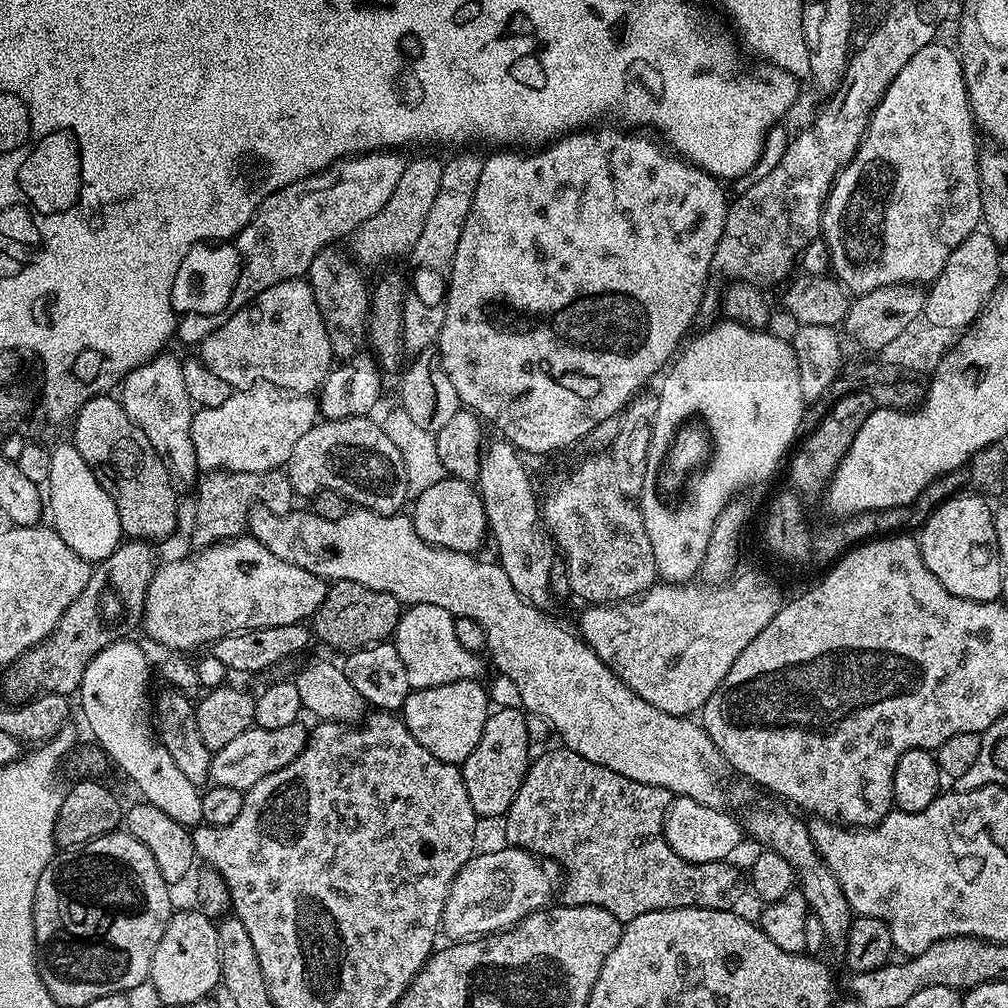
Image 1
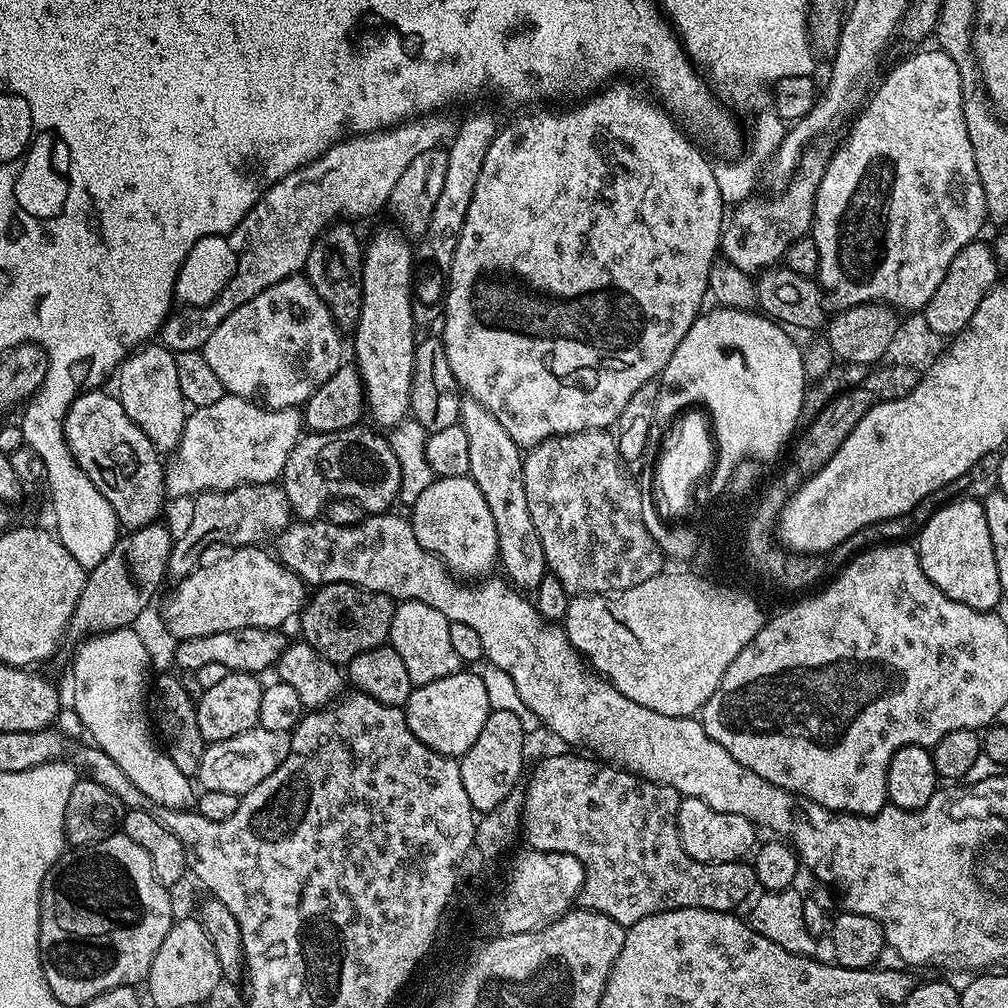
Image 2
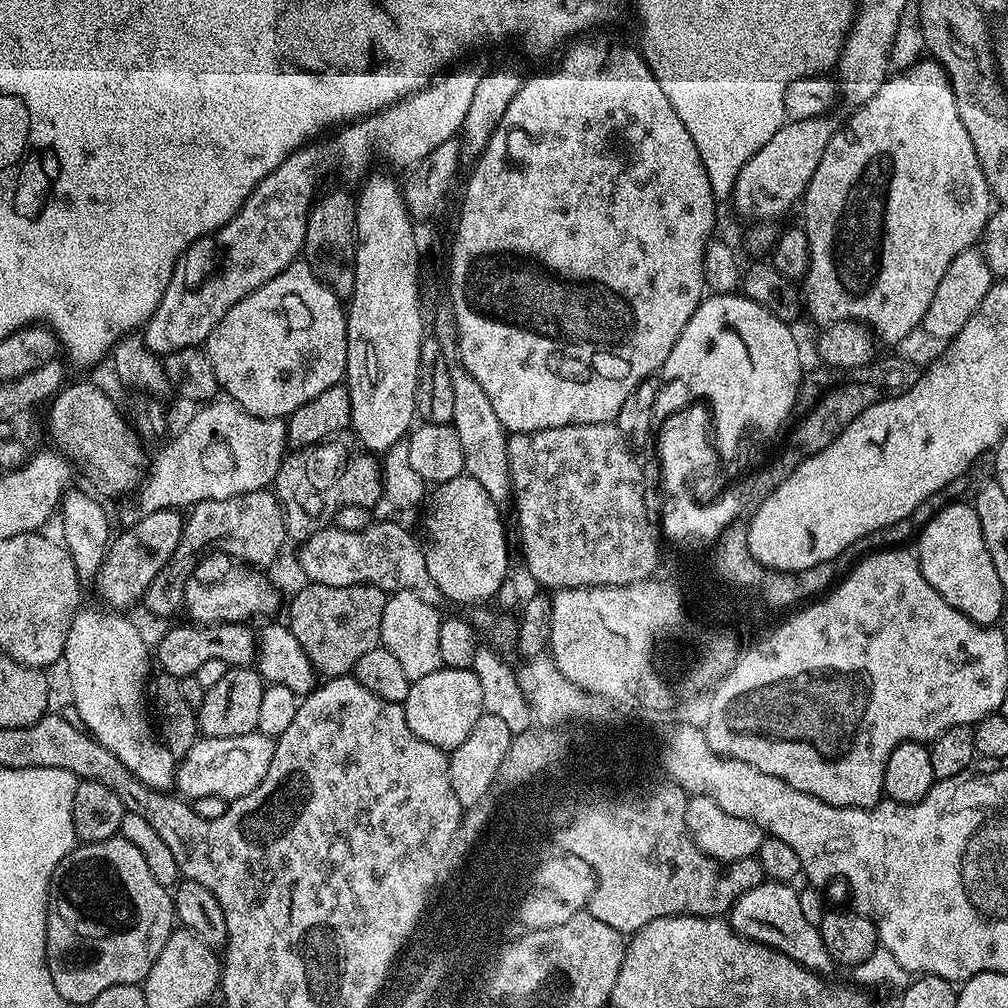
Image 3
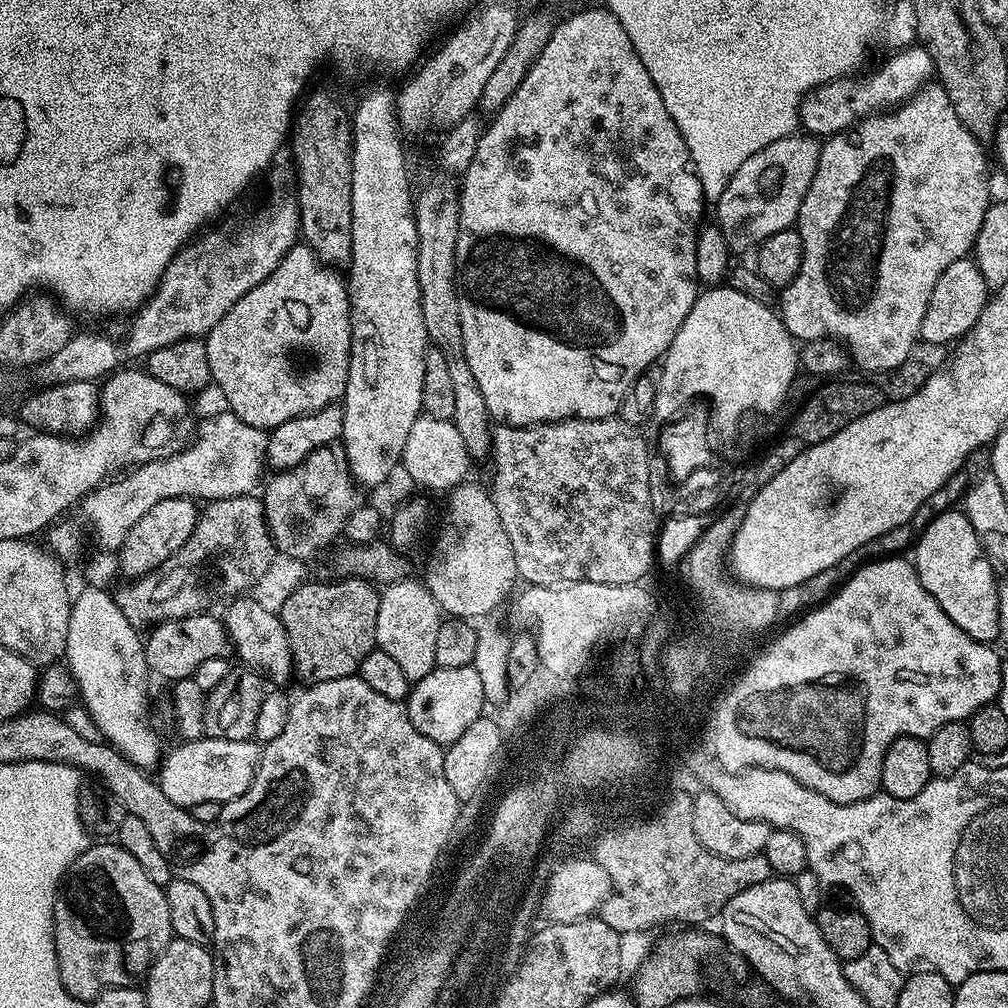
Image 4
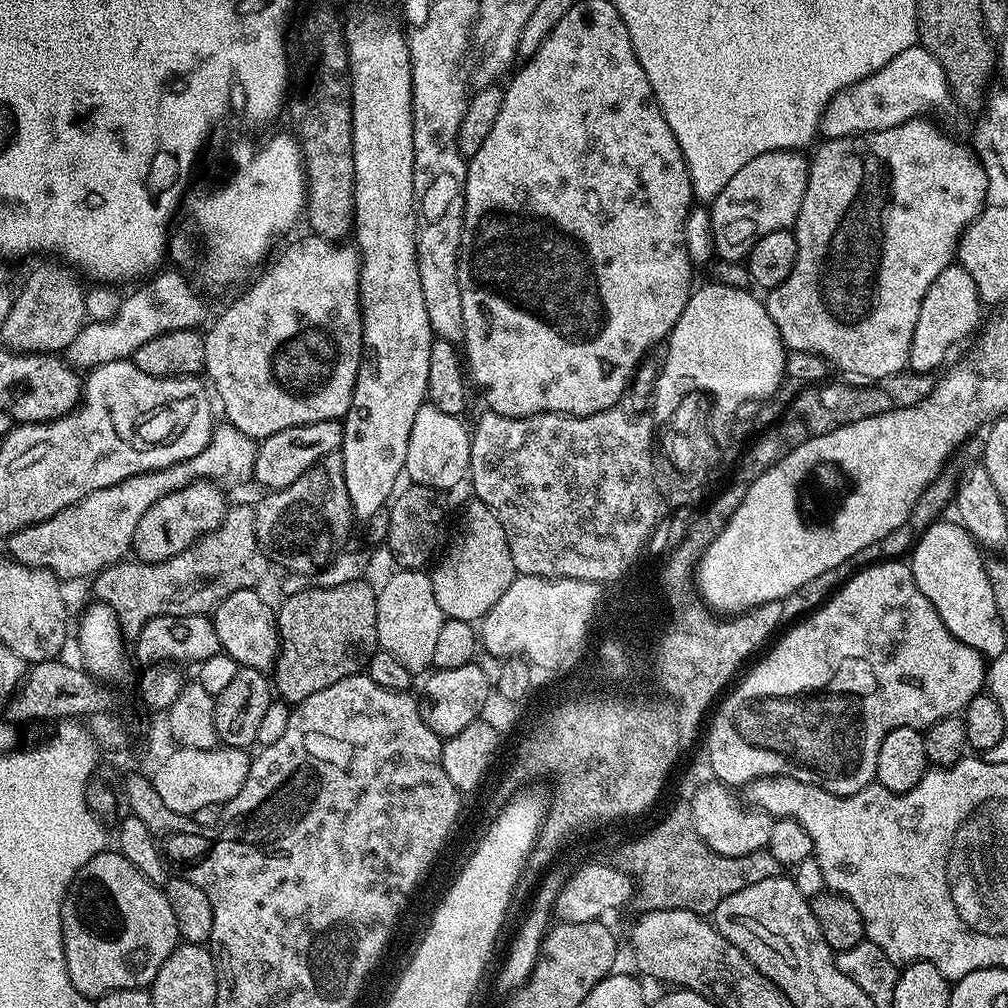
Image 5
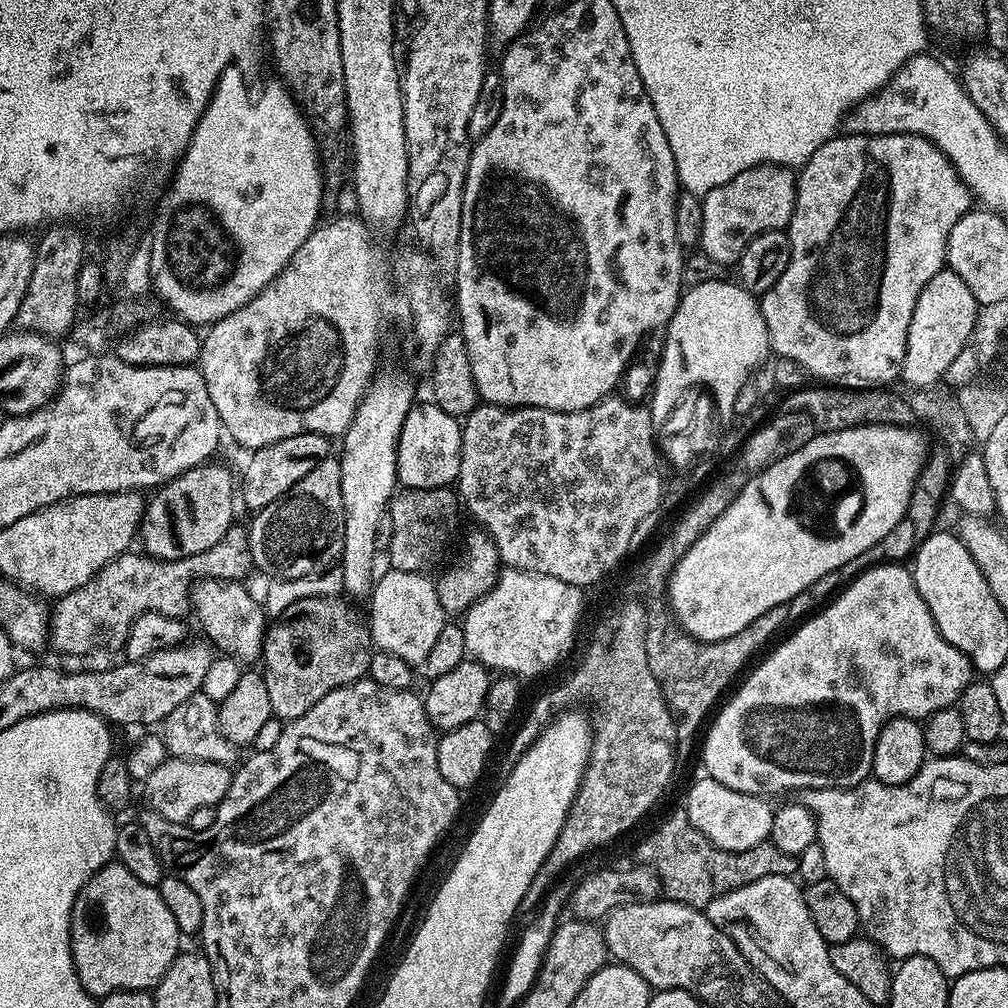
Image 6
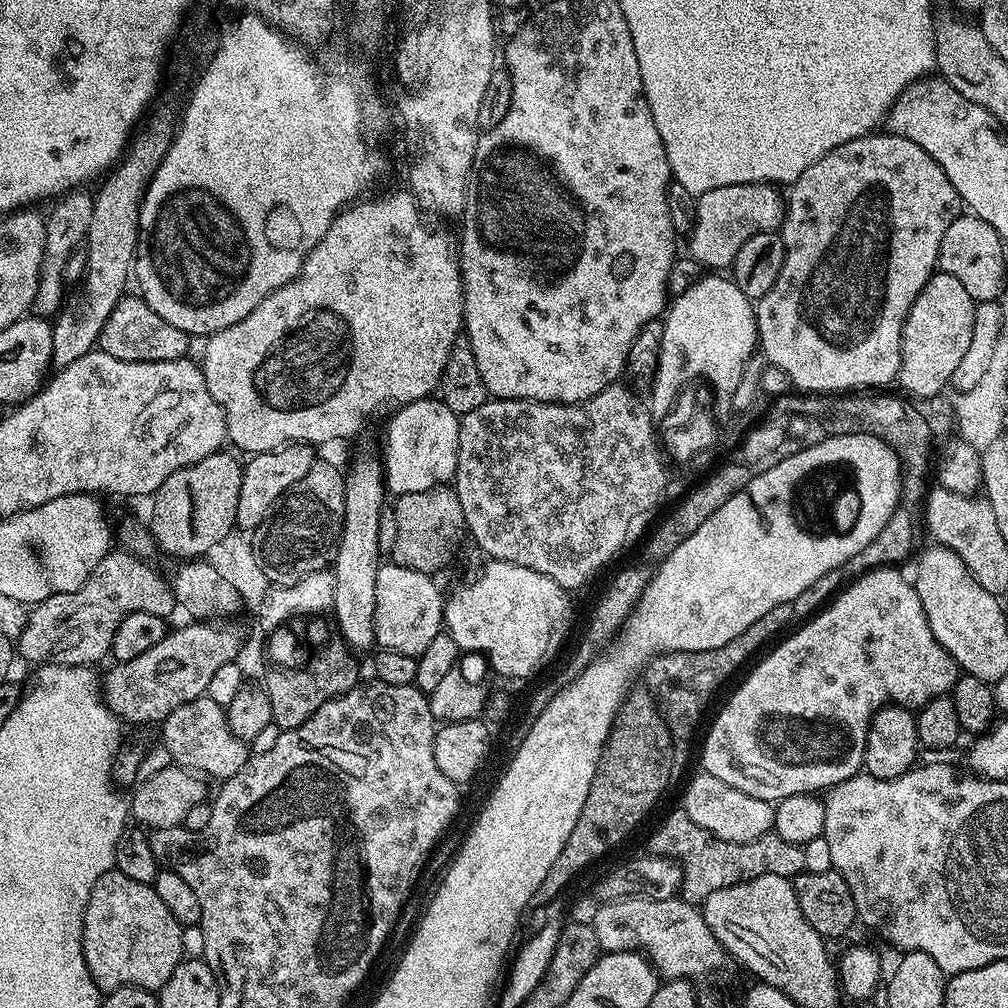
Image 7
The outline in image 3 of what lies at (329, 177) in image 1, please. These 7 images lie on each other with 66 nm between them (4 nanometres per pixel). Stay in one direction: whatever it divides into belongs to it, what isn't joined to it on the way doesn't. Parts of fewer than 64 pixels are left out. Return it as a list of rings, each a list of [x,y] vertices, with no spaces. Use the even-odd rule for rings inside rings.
[[[476,68],[452,71],[437,75],[426,87],[406,99],[341,127],[337,131],[341,132],[328,146],[329,158],[340,160],[341,170],[357,181],[369,171],[367,168],[372,164],[372,151],[381,152],[390,163],[397,164],[403,170],[419,164],[426,154],[430,154],[430,150],[442,146],[442,142],[453,139],[459,133],[462,122],[466,122],[466,113],[470,110],[474,90],[482,75],[481,69]],[[305,146],[296,152],[291,152],[258,186],[244,199],[240,213],[218,233],[220,244],[216,238],[205,238],[196,241],[188,247],[181,261],[177,264],[170,278],[170,286],[166,286],[166,294],[162,294],[162,302],[158,302],[158,310],[152,315],[142,329],[144,344],[151,352],[163,358],[174,354],[174,350],[186,350],[203,345],[208,335],[218,326],[218,322],[242,298],[246,298],[258,286],[270,282],[286,266],[290,266],[303,253],[304,239],[308,215],[314,201],[317,199],[316,183],[320,180],[320,167],[324,164],[324,154],[316,146]]]

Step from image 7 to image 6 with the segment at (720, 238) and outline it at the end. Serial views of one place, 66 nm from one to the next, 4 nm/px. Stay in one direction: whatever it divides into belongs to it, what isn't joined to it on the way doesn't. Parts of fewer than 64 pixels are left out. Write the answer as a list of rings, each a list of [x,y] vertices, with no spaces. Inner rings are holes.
[[[759,164],[750,170],[742,170],[738,178],[730,178],[726,186],[718,186],[702,197],[702,238],[698,245],[699,251],[727,266],[735,265],[740,259],[742,250],[758,234],[763,232],[778,232],[787,229],[790,218],[794,214],[796,201],[797,173],[780,164]]]

